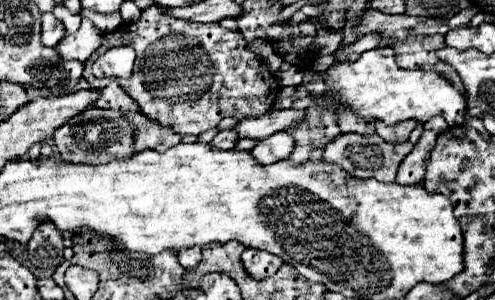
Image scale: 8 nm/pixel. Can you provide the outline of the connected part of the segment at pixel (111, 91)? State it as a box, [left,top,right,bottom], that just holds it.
[94,82,138,112]

